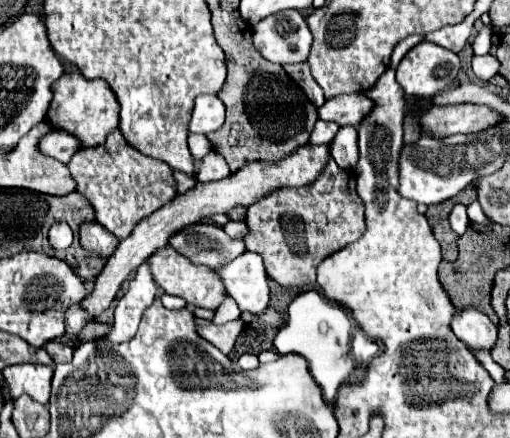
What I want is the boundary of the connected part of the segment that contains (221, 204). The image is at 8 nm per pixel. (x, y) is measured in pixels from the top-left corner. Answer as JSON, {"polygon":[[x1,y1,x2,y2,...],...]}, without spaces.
{"polygon":[[327,143,325,145,303,145,279,161,245,163,239,171,231,173,227,179,213,181,213,183,197,183,191,191,177,195,173,201,169,201,167,205,163,205,161,209,157,209,155,213,151,213,149,217,141,219,135,225,131,235,127,239,123,239,119,243,119,247,113,251,113,255,107,259,103,271,97,277,93,293,89,293,81,305,89,311,89,315,93,319,95,315,99,315,101,311,105,311,109,307,109,303,117,297,121,283,147,259,147,255,151,255,151,251,157,251,159,247,165,247,169,241,169,235,173,235,179,227,187,227,187,223,197,223,197,221,203,221,205,217,213,217,217,213,229,213,231,209,235,209,239,205,249,207,255,201,259,201,283,187,311,185,321,175,321,171,327,167,329,159,331,159,331,149]]}

